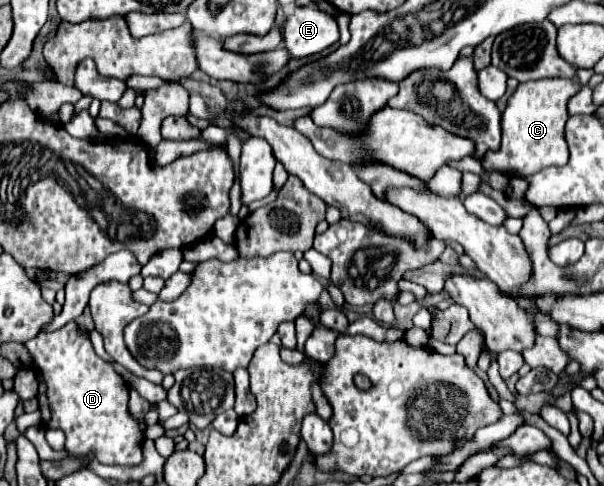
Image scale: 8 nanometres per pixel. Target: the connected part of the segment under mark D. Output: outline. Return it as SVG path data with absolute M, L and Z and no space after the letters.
M75 322L55 332L41 332L25 342L39 372L39 410L47 428L59 428L67 436L71 454L91 454L101 464L139 464L139 444L145 438L139 420L129 412L129 388L125 380L95 354L89 338L79 334Z

